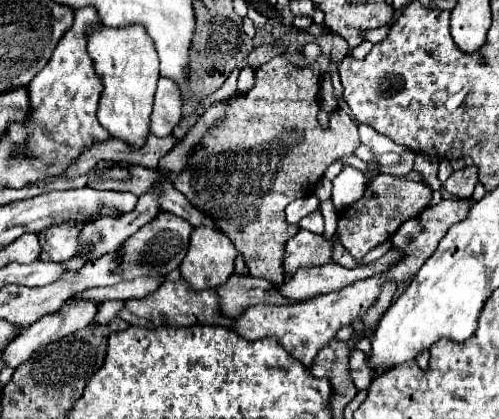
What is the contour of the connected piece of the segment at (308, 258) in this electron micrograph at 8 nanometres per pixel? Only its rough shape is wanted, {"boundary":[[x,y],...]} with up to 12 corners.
{"boundary":[[299,231],[287,241],[285,275],[331,261],[331,239]]}

